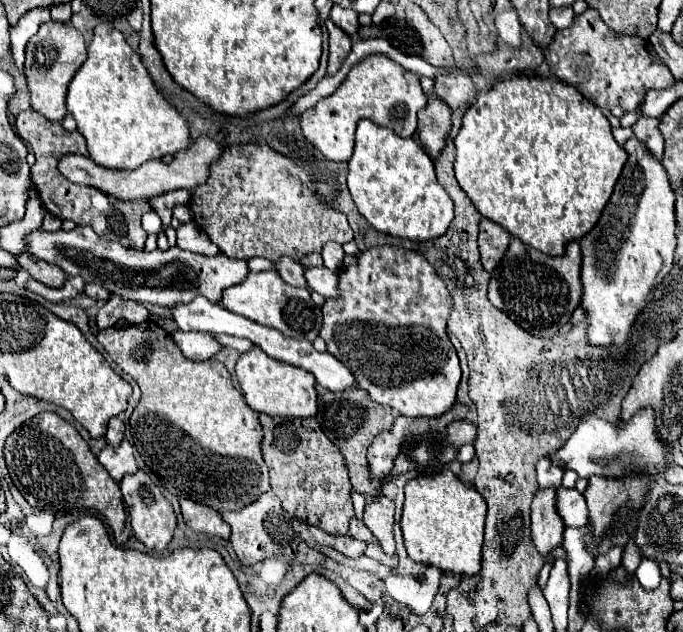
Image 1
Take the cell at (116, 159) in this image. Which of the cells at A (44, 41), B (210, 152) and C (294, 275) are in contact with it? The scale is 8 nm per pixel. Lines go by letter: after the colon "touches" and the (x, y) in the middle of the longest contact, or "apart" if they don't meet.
A: touches (73, 77)
B: touches (120, 168)
C: apart

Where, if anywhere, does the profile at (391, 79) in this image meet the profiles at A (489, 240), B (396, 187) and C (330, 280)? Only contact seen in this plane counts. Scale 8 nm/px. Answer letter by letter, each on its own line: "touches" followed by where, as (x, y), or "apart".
A: apart
B: touches (377, 124)
C: apart

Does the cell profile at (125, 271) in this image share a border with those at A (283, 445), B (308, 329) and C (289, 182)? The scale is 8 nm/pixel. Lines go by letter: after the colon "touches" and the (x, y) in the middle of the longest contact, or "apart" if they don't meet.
A: apart
B: touches (232, 285)
C: touches (233, 258)

